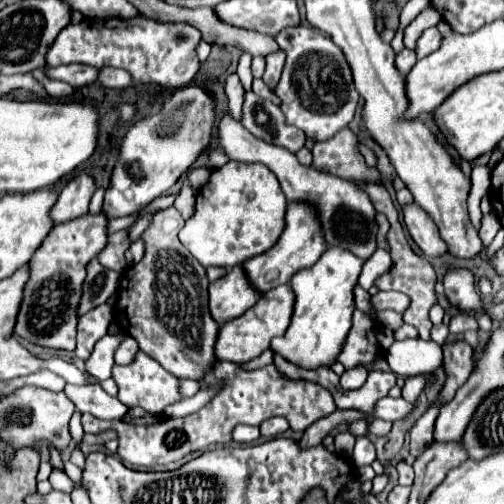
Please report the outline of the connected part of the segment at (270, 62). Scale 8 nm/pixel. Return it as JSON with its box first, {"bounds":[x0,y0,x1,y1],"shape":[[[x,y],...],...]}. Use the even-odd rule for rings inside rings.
{"bounds":[262,49,286,89],"shape":[[[278,49],[276,55],[268,55],[268,59],[266,59],[266,71],[264,71],[262,79],[266,81],[266,85],[270,89],[274,89],[278,79],[280,79],[280,73],[282,73],[282,67],[284,67],[284,59],[286,59],[286,55],[284,55],[282,49]]]}

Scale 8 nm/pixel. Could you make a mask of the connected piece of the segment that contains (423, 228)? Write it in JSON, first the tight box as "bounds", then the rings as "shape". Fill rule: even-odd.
{"bounds":[404,203,448,257],"shape":[[[416,203],[404,205],[404,223],[412,239],[416,241],[416,245],[422,249],[426,257],[448,255],[448,245],[444,245],[444,239],[440,239],[438,227]]]}

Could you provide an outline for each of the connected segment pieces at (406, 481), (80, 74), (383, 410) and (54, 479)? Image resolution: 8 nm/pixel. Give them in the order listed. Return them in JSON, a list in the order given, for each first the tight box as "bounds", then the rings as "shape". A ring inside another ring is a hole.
[{"bounds":[396,459,414,485],"shape":[[[402,459],[402,461],[398,461],[396,469],[398,469],[398,475],[400,475],[400,485],[412,485],[412,481],[414,481],[412,465],[408,465],[408,463]]]},{"bounds":[44,65,98,87],"shape":[[[60,65],[60,67],[46,67],[44,71],[48,73],[48,79],[66,81],[72,87],[84,87],[88,83],[94,83],[98,75],[98,69],[90,65]]]},{"bounds":[372,397,416,423],"shape":[[[384,397],[384,399],[378,399],[378,403],[376,403],[374,411],[372,411],[372,417],[394,423],[398,419],[404,419],[414,409],[416,409],[416,403],[410,403],[404,397],[398,397],[398,399]]]},{"bounds":[49,469,75,494],"shape":[[[52,469],[49,476],[49,482],[54,490],[71,494],[75,483],[66,475],[64,471]]]}]

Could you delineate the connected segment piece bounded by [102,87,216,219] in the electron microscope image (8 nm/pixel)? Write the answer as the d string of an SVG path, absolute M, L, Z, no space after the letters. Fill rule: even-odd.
M184 87L184 89L178 89L168 101L166 105L152 117L148 119L142 119L138 123L134 123L126 137L122 139L122 147L120 147L120 159L114 167L114 173L112 173L112 181L110 181L110 187L106 189L106 195L104 195L104 205L102 205L102 213L108 217L108 219L114 219L114 217L128 217L140 209L144 209L148 203L152 203L156 197L164 195L174 183L176 179L186 173L190 169L190 165L196 161L196 157L206 149L208 141L210 141L210 135L212 135L212 129L214 129L214 123L216 123L216 115L214 115L214 105L212 105L212 99L210 95L200 89L200 87ZM172 157L176 157L176 179L172 179Z

